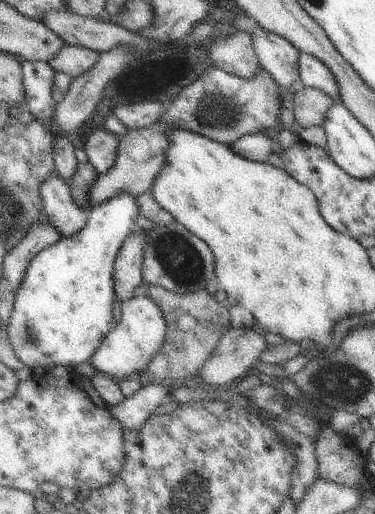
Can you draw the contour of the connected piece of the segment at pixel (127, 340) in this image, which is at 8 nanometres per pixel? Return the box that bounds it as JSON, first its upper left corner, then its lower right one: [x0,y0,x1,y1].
[91,297,166,381]

